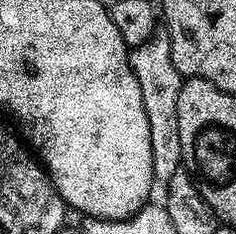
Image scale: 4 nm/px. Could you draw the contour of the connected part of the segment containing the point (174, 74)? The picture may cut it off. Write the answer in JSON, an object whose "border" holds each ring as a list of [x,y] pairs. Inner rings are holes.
{"border":[[[160,32],[160,35],[157,33],[144,42],[133,45],[128,62],[132,65],[132,71],[138,80],[138,88],[142,88],[142,104],[146,107],[146,120],[150,122],[153,175],[161,180],[177,177],[182,166],[180,161],[182,144],[178,136],[178,92],[182,75],[172,63],[167,33]]]}

